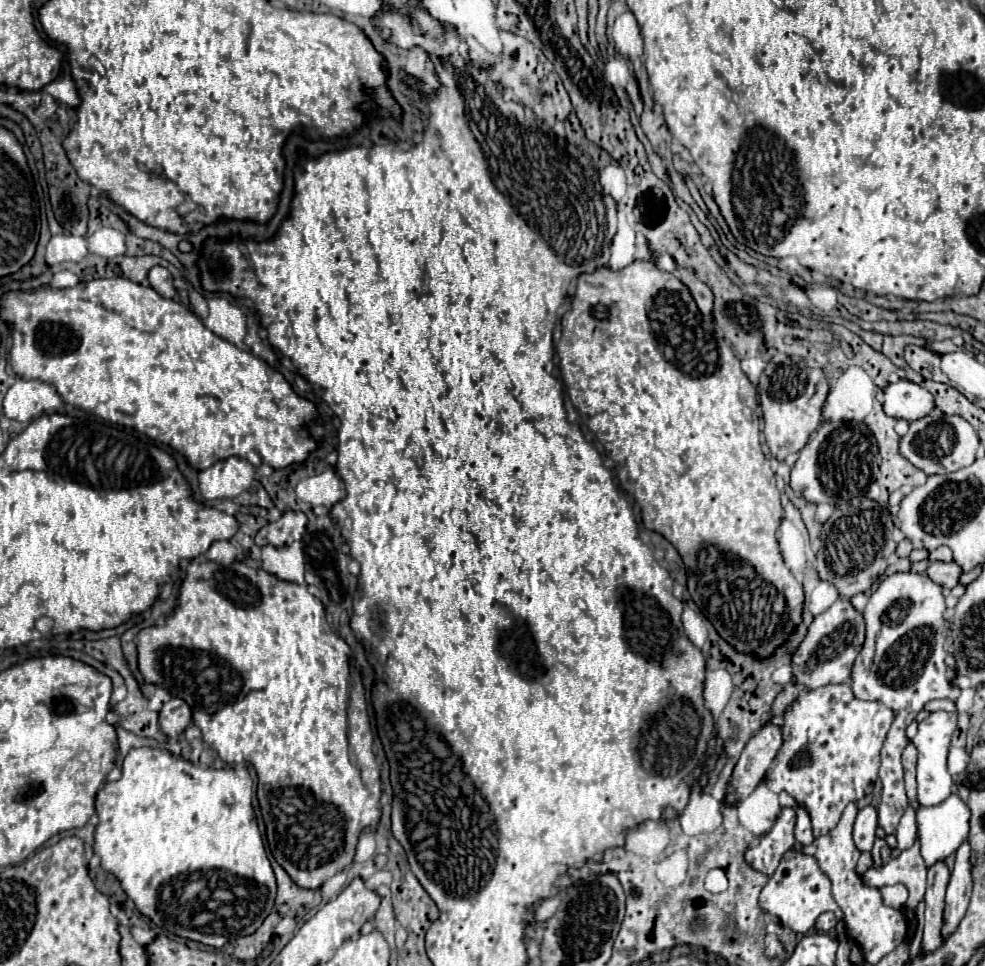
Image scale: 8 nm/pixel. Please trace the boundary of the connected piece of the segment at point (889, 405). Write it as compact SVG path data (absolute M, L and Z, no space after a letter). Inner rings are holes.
M898 380L896 384L888 384L884 388L882 406L888 416L912 422L930 414L930 410L934 408L934 398L926 388L910 380Z

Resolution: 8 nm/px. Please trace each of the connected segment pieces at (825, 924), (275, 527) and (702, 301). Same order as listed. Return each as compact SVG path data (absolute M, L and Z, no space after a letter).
M822 912L822 914L818 916L818 920L816 920L816 930L830 932L830 930L834 930L834 926L836 926L836 916L834 916L834 912Z
M288 511L282 514L278 522L268 522L256 534L258 546L286 546L294 541L300 541L306 532L308 519L302 511Z
M676 272L676 276L690 288L690 292L692 292L692 296L694 296L700 312L704 316L710 316L712 314L712 306L714 306L714 294L712 294L712 290L704 282L700 282L692 272Z

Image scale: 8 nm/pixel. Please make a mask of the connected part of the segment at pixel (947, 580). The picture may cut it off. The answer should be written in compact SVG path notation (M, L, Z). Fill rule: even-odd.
M932 562L926 570L928 578L936 584L940 584L942 588L954 588L958 584L958 578L962 574L962 570L954 564L954 562Z

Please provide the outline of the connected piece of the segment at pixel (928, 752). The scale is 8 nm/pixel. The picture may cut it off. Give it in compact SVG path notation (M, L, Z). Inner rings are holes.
M928 714L926 720L918 724L918 734L914 736L912 744L918 750L918 762L916 762L916 782L918 782L918 802L922 806L934 806L946 800L946 796L952 794L952 776L946 768L946 756L950 738L956 730L956 716L954 714Z

